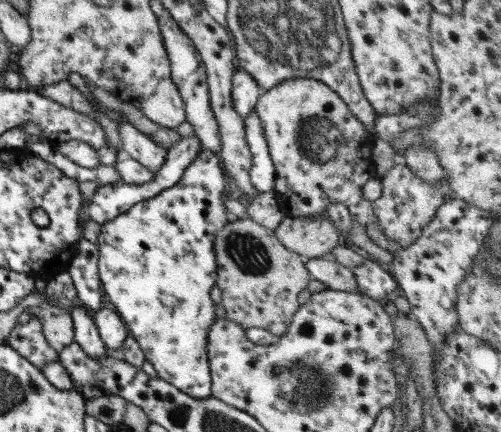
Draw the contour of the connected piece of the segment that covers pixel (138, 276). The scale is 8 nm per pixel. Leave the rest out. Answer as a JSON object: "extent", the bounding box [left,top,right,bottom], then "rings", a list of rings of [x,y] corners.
{"extent":[98,148,233,399],"rings":[[[208,148],[199,150],[180,181],[157,196],[134,204],[128,212],[101,225],[98,235],[98,273],[102,291],[115,306],[115,311],[152,363],[159,378],[197,399],[211,395],[211,374],[208,364],[208,332],[216,320],[210,290],[217,284],[217,263],[214,253],[216,234],[233,217],[224,203],[224,186],[229,183],[219,154]]]}

